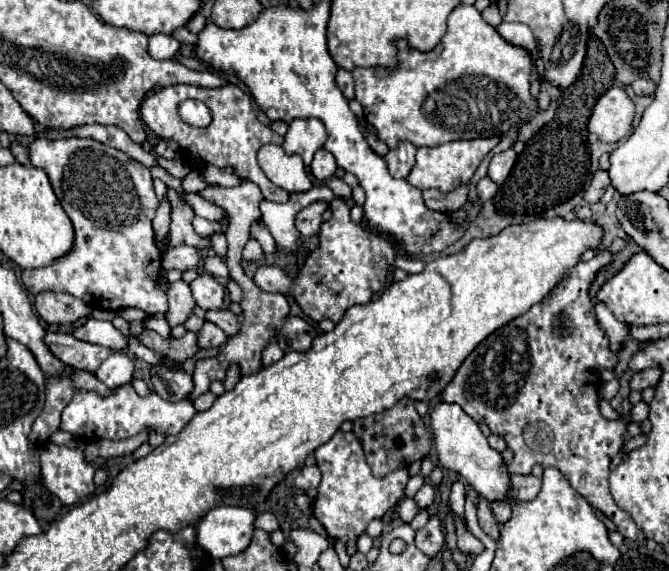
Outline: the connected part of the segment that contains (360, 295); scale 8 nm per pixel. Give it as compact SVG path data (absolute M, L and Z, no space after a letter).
M332 199L330 209L332 219L320 227L320 247L310 255L310 259L294 277L278 267L260 267L254 275L254 281L262 291L294 295L302 313L316 323L322 319L338 323L348 307L372 301L378 293L384 291L388 267L396 259L392 239L364 227L362 223L354 223L348 205L342 199Z

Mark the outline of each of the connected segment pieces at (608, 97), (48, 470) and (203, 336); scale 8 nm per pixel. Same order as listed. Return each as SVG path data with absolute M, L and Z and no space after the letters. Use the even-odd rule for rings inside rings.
M614 85L598 99L592 117L588 121L588 131L598 135L600 141L614 143L630 133L632 121L634 121L634 101L620 85Z
M46 443L40 449L40 459L46 489L50 493L56 491L58 499L64 505L72 505L72 501L82 501L92 491L96 491L94 467L84 461L80 449Z
M204 321L202 329L198 331L198 345L200 345L202 349L220 347L220 345L224 345L226 341L228 341L228 337L226 337L226 333L224 333L218 325L214 325L214 323L210 323L210 321Z

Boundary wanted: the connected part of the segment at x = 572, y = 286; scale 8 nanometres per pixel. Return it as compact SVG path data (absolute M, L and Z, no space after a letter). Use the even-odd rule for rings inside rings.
M616 239L610 249L598 253L590 261L580 261L574 265L558 285L536 305L532 305L524 315L516 317L514 321L506 323L504 327L496 329L490 337L486 337L462 363L456 377L444 389L442 397L446 403L456 403L462 407L466 415L470 415L476 423L484 423L490 427L492 433L498 433L506 439L506 445L514 451L514 459L508 465L510 473L528 475L530 469L538 463L542 467L556 467L568 479L570 487L580 493L596 511L604 513L612 519L618 527L622 537L632 541L646 541L640 527L626 515L624 509L616 505L610 495L608 475L610 475L610 461L620 453L620 447L626 443L624 433L628 423L626 421L610 421L600 415L598 411L598 385L600 379L594 371L600 369L614 369L616 357L608 349L608 337L598 327L594 305L588 297L590 283L594 275L610 263L610 253L624 247L624 241ZM540 425L546 425L548 431L538 431Z

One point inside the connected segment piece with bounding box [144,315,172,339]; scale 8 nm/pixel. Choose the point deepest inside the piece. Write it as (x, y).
(158, 323)

